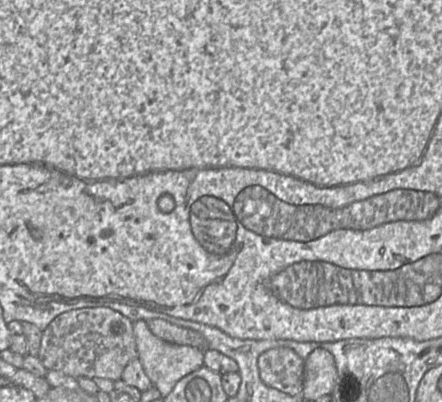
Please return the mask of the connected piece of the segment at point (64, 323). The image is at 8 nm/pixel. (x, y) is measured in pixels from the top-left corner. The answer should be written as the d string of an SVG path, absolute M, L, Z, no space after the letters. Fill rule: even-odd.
M88 307L65 312L57 316L43 331L41 348L37 358L47 370L60 371L74 378L101 377L112 381L120 380L126 365L137 358L133 322L120 312L104 307Z

